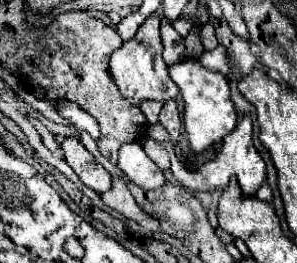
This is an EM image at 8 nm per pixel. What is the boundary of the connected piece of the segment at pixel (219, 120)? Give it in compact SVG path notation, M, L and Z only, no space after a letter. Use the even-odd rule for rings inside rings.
M181 60L169 68L169 74L183 96L183 126L187 132L189 146L195 152L203 152L211 144L221 142L237 124L237 112L229 96L227 80L221 74L203 68L199 60Z

